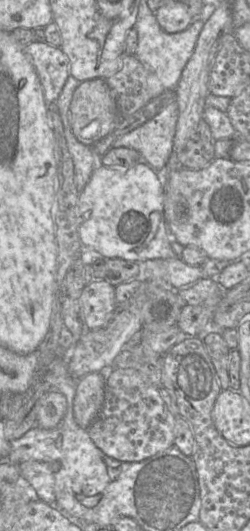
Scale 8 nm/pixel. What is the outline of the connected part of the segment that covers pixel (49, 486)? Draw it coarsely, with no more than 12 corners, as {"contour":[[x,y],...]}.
{"contour":[[19,463],[20,476],[37,498],[53,505],[55,478],[49,463]]}

